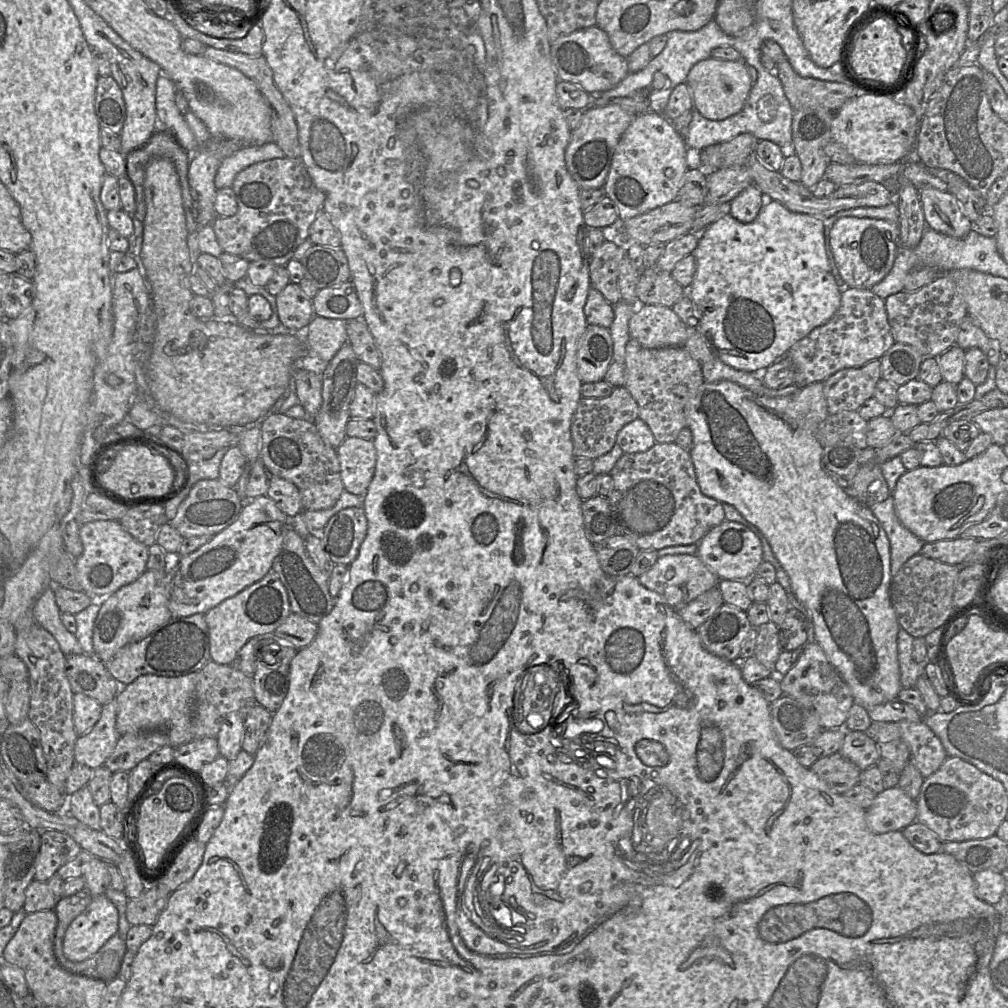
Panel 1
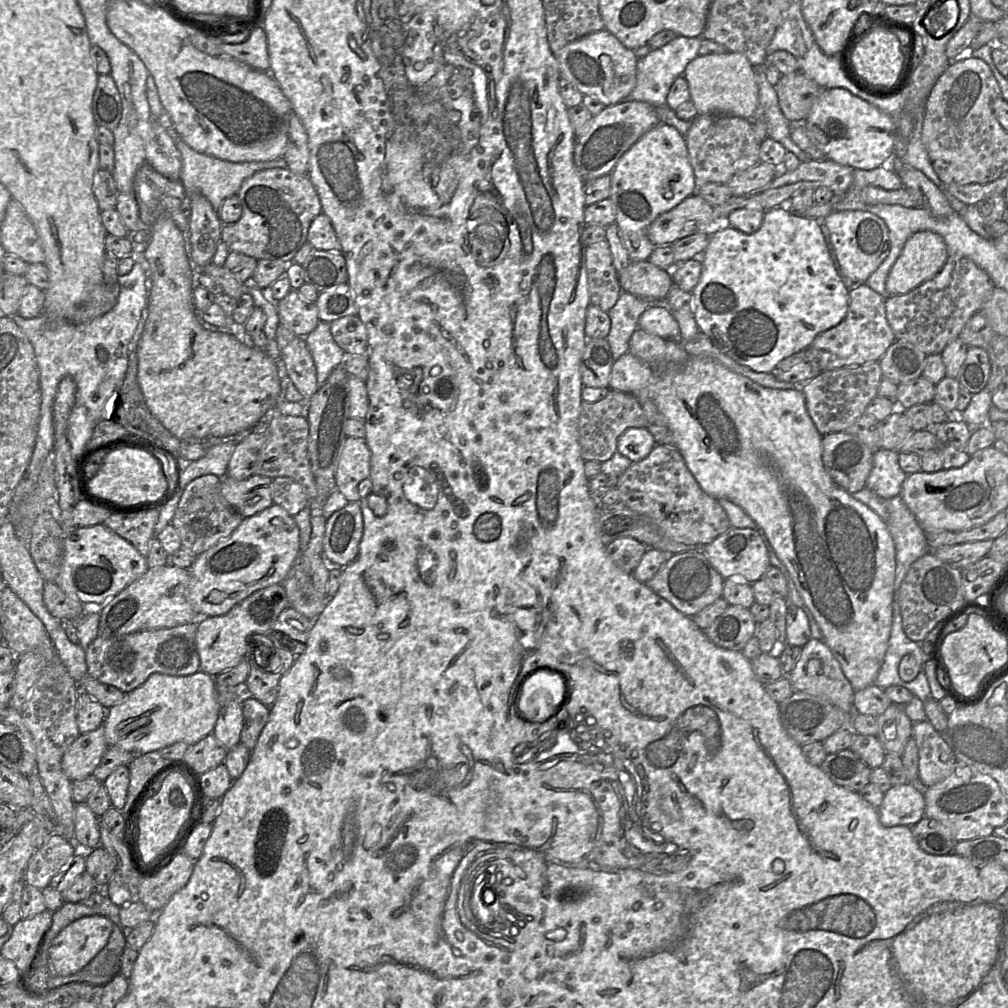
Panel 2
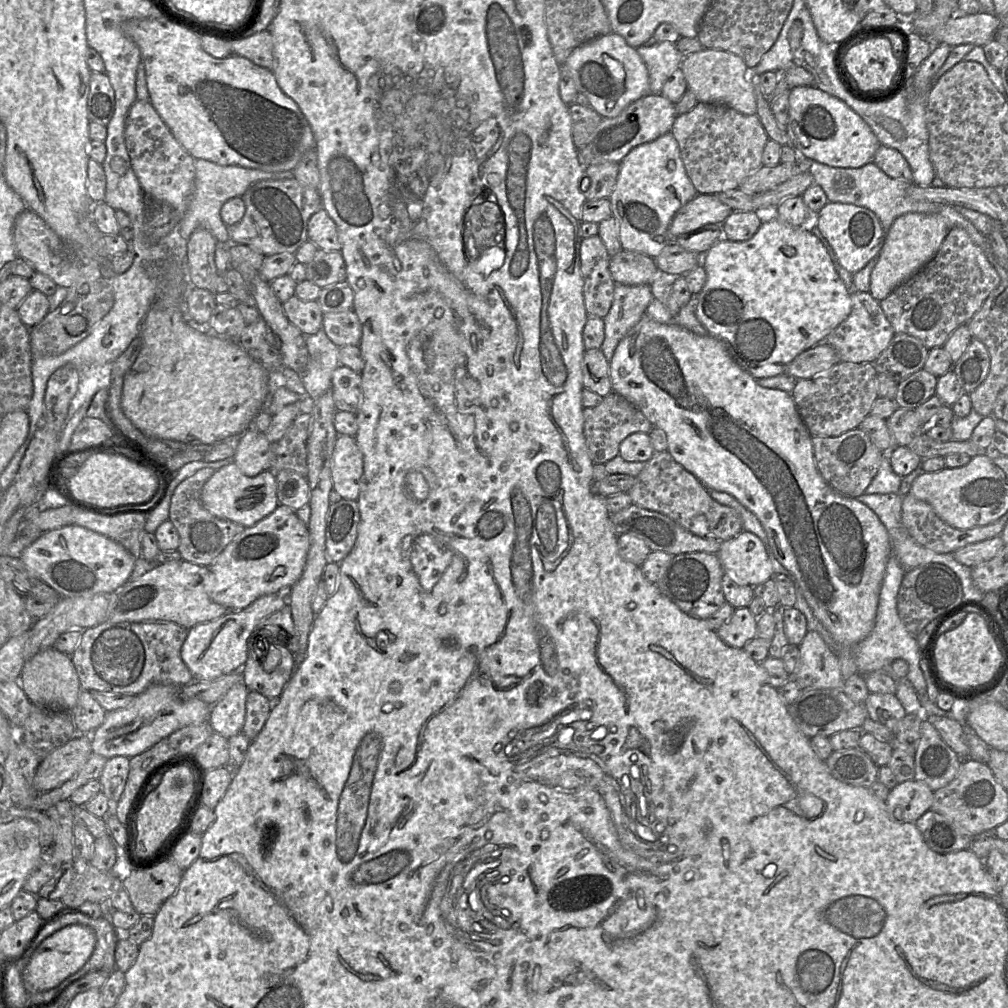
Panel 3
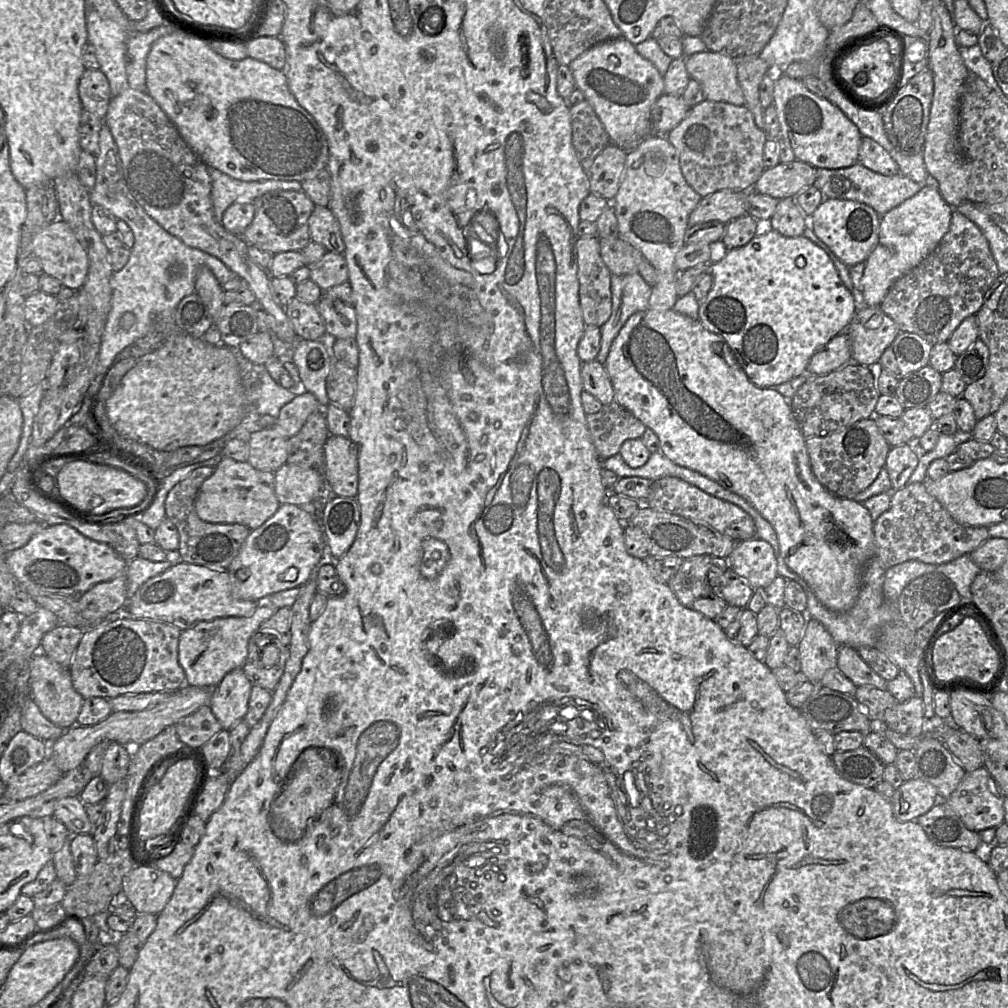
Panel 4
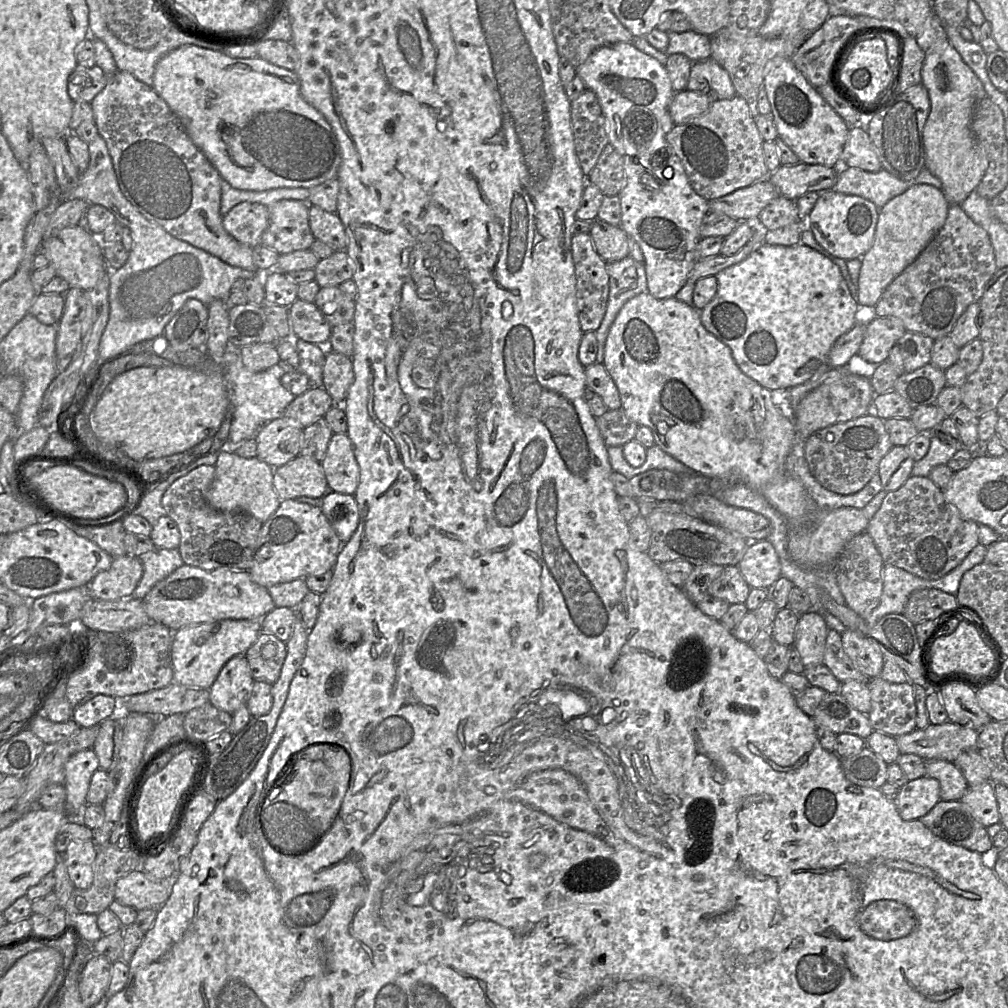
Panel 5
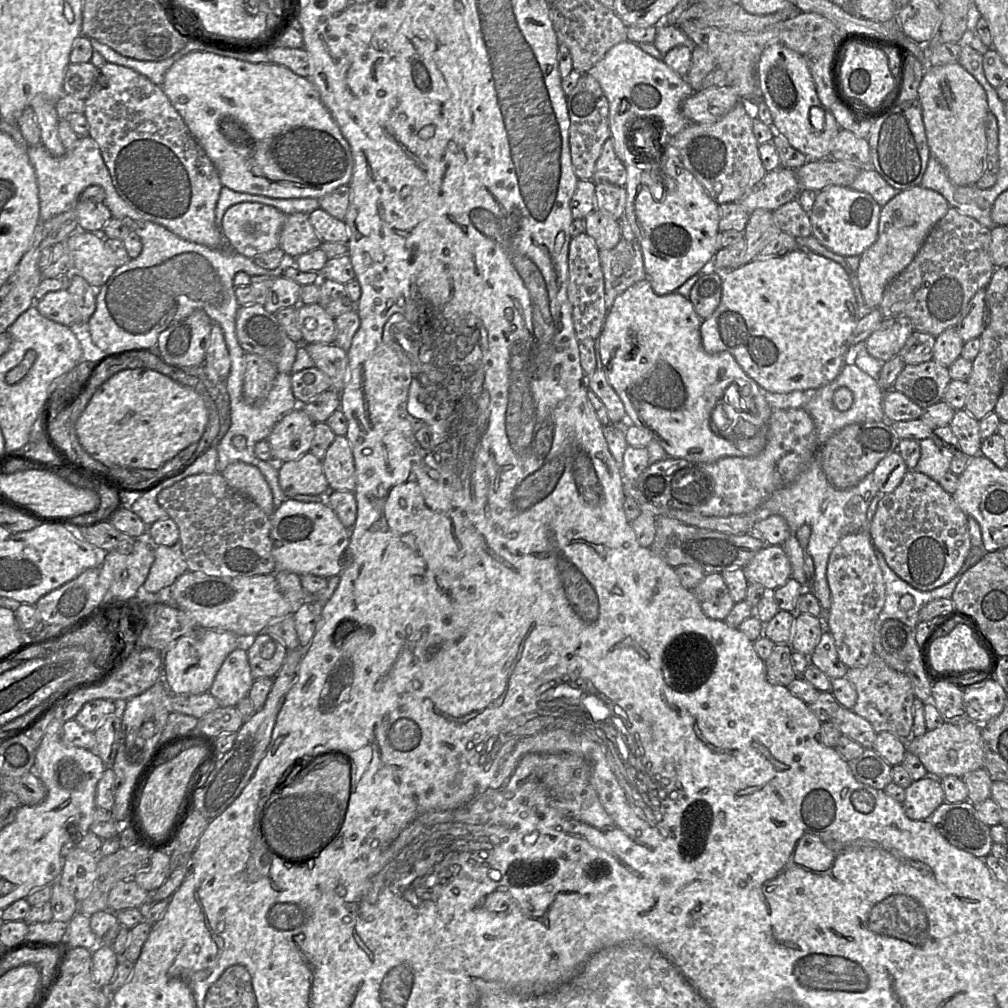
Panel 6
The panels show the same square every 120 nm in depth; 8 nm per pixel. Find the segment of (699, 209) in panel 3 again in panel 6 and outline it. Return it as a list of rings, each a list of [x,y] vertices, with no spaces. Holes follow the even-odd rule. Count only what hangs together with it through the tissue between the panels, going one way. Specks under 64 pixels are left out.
[[[779,167],[773,171],[766,172],[764,177],[741,200],[734,202],[739,202],[749,213],[756,209],[774,211],[788,202],[797,200],[801,191],[802,189],[797,179],[796,171],[794,169]]]

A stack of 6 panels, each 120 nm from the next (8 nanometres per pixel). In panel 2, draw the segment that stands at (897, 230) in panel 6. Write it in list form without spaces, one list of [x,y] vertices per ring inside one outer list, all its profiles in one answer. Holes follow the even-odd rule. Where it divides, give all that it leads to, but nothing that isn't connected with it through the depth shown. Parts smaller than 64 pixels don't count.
[[[919,231],[906,241],[887,280],[886,295],[906,294],[934,278],[948,259],[944,239],[931,231]]]

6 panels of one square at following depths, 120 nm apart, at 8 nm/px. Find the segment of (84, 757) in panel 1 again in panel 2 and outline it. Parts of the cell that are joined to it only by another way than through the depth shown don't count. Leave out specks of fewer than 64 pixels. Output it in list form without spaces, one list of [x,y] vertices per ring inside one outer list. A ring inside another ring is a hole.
[[[103,725],[80,734],[63,754],[61,760],[63,772],[71,781],[92,775],[108,747]]]

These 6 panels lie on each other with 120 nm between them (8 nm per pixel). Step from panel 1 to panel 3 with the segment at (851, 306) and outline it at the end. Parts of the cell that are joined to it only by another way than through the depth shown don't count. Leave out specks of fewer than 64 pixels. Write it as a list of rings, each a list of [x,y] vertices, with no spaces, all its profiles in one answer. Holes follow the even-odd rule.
[[[852,290],[851,302],[850,315],[826,337],[825,341],[834,348],[841,362],[874,363],[888,347],[895,332],[881,309],[880,302],[869,292]]]

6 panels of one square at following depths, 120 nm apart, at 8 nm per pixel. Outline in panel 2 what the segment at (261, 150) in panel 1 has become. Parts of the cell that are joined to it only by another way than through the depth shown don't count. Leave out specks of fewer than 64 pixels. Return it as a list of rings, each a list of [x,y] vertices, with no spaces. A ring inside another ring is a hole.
[[[172,132],[178,150],[182,157],[181,181],[187,194],[200,193],[205,196],[213,208],[219,212],[223,202],[234,195],[237,195],[243,182],[255,173],[269,169],[288,168],[285,158],[278,158],[266,162],[243,162],[235,163],[221,160],[216,157],[199,153],[188,146],[178,135]]]

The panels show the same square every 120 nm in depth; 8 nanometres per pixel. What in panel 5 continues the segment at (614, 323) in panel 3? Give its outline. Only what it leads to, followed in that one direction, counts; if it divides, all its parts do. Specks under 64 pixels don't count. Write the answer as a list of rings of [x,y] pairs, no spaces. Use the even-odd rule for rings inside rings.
[[[627,256],[619,261],[605,263],[609,276],[608,304],[603,320],[595,331],[598,343],[596,362],[600,364],[604,362],[605,343],[617,314],[628,300],[647,291],[644,262]]]

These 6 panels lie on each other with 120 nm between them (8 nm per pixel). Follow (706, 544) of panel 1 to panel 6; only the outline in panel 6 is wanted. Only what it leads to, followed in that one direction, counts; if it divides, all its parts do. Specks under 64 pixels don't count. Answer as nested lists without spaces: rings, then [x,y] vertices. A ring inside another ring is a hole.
[[[765,545],[742,569],[748,583],[757,583],[767,591],[784,586],[792,574],[783,545]]]

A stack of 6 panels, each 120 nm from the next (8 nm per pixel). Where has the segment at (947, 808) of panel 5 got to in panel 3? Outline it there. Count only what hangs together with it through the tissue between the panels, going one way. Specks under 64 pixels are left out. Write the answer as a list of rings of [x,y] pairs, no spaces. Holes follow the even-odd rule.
[[[932,809],[915,822],[928,847],[939,853],[969,850],[973,836],[943,815]]]

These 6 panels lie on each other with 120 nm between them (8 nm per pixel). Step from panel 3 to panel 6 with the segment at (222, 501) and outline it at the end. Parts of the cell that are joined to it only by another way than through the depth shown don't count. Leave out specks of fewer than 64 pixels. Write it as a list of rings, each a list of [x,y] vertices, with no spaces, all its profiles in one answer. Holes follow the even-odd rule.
[[[235,461],[230,463],[221,474],[232,490],[252,500],[269,517],[275,511],[272,491],[256,466]]]

